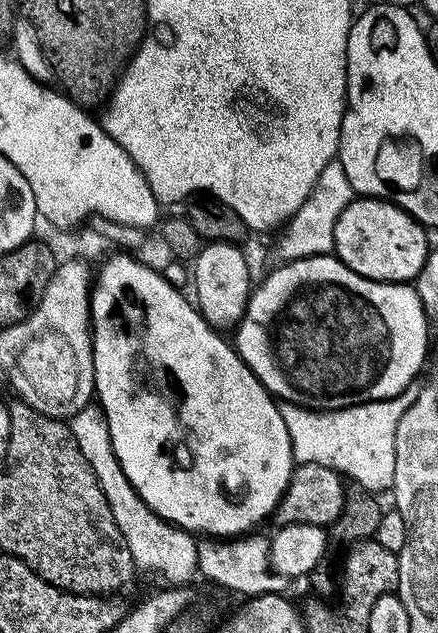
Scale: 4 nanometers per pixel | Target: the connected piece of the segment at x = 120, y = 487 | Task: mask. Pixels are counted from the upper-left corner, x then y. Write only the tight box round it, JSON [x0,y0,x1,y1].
[68,404,198,583]

